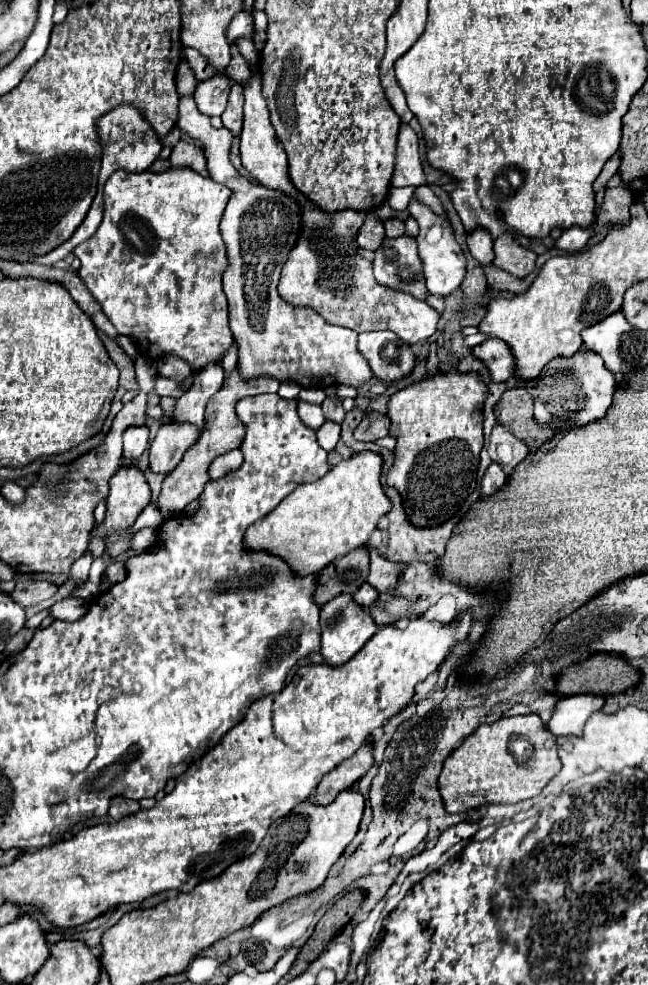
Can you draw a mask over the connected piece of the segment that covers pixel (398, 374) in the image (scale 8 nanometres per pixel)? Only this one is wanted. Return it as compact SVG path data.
M391 330L361 332L357 346L373 376L383 382L399 380L407 376L415 366L415 356L409 344L401 342Z

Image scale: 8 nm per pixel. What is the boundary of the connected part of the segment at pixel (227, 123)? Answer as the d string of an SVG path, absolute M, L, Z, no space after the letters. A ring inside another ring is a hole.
M231 82L231 96L229 96L229 104L225 114L221 114L223 126L233 134L239 136L241 134L241 126L243 126L243 94L241 94L241 86L237 82Z

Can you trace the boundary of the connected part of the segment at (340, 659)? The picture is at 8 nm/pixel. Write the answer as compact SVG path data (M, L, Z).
M339 594L339 598L333 598L321 606L321 656L331 666L341 666L353 658L375 632L377 624L371 614L349 594Z

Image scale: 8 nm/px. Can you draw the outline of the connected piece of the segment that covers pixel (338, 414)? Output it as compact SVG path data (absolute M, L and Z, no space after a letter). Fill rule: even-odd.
M335 396L325 398L325 402L321 404L321 408L323 408L323 414L325 414L327 420L341 422L343 416L345 416L345 410L343 410L343 406L341 406L341 398L335 398Z

